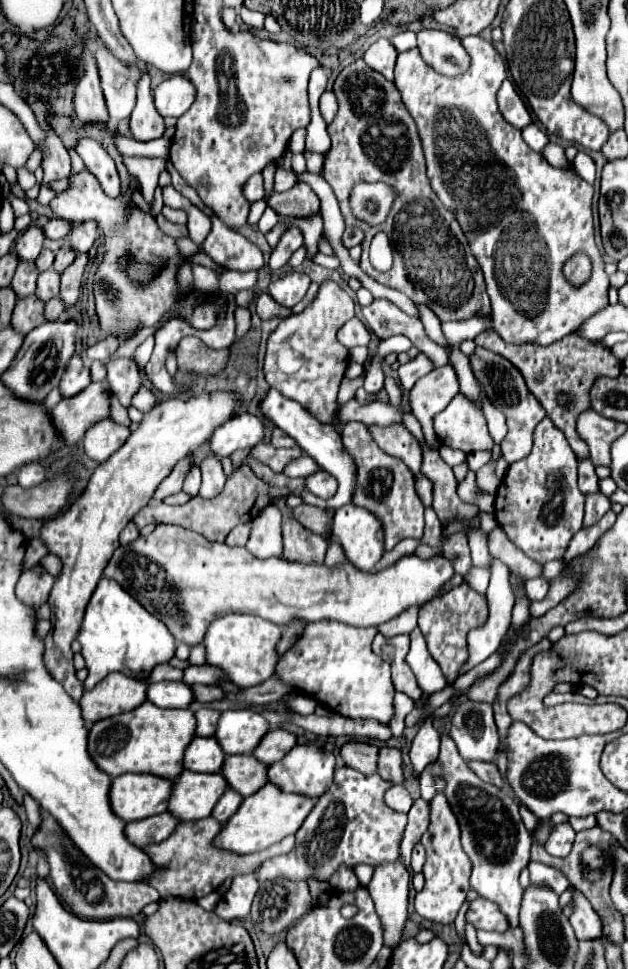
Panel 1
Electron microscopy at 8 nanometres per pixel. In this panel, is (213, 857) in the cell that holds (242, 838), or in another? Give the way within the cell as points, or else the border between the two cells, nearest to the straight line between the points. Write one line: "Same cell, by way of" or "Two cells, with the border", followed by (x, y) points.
Two cells, with the border (222, 825), (221, 831), (213, 840), (213, 846), (242, 855), (262, 852), (273, 846), (273, 844), (280, 842), (283, 838), (296, 835)

